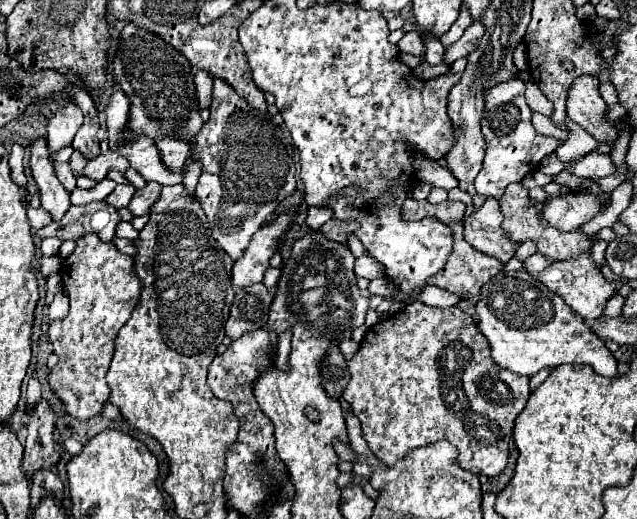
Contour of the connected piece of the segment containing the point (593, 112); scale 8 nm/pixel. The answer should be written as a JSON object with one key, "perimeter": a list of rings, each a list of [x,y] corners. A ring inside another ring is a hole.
{"perimeter":[[[595,76],[575,78],[567,90],[567,116],[583,126],[599,144],[609,142],[611,146],[617,140],[617,130],[605,120],[607,104],[597,90],[599,80]]]}

